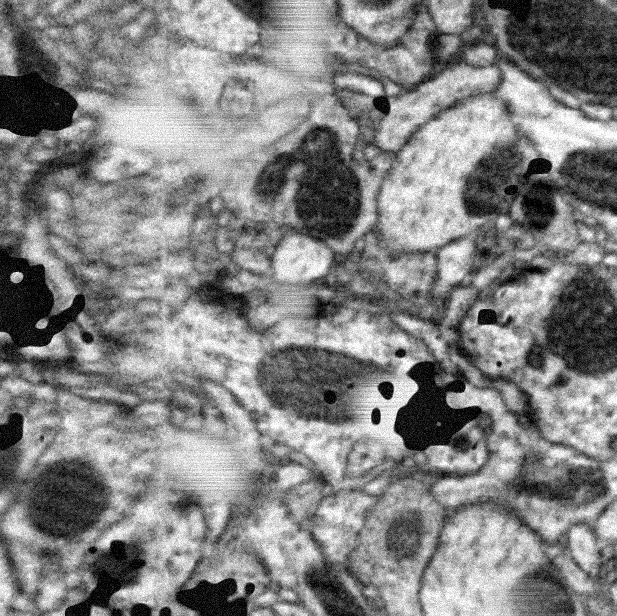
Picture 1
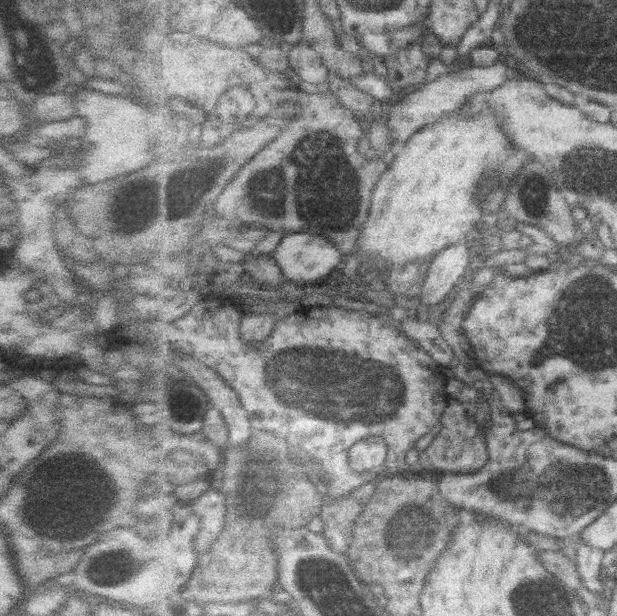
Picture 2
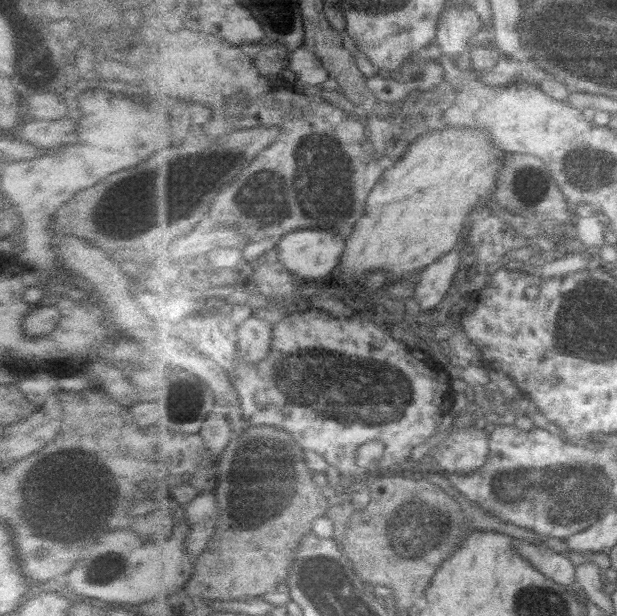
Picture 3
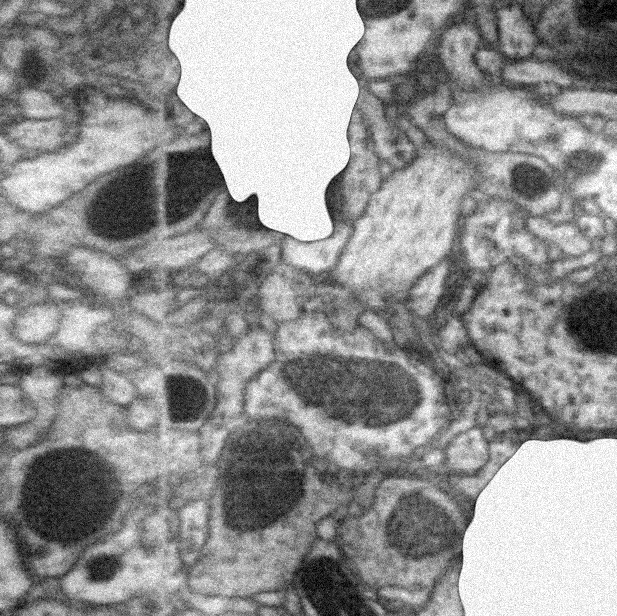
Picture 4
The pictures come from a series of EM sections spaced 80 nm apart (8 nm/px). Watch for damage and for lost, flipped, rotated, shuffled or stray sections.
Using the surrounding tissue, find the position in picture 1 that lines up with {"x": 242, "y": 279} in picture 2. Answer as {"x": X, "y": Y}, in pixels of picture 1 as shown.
{"x": 242, "y": 279}

